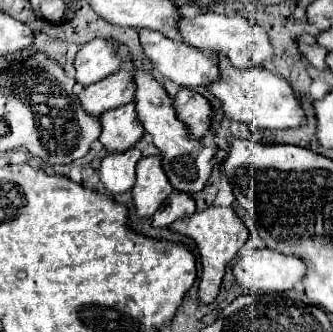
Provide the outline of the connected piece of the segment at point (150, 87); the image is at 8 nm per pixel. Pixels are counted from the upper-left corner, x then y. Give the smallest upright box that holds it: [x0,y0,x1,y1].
[133,70,217,194]

